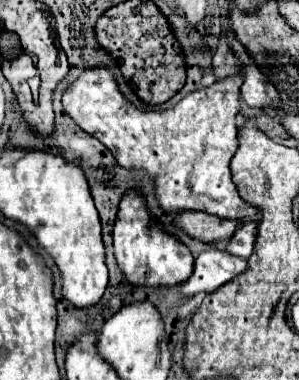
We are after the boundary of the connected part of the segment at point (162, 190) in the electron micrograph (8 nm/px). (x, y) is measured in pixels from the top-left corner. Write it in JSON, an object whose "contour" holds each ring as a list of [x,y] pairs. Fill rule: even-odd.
{"contour":[[[91,69],[81,75],[65,93],[63,93],[63,109],[65,113],[85,131],[99,139],[115,157],[117,165],[127,171],[145,171],[155,183],[155,195],[159,207],[167,213],[181,211],[203,211],[221,219],[237,219],[247,221],[255,219],[257,207],[247,205],[233,181],[229,171],[229,161],[237,151],[237,113],[239,113],[239,87],[241,77],[227,77],[223,81],[215,81],[213,87],[197,89],[181,99],[175,107],[167,111],[139,111],[135,109],[117,89],[115,77],[103,69]]]}

